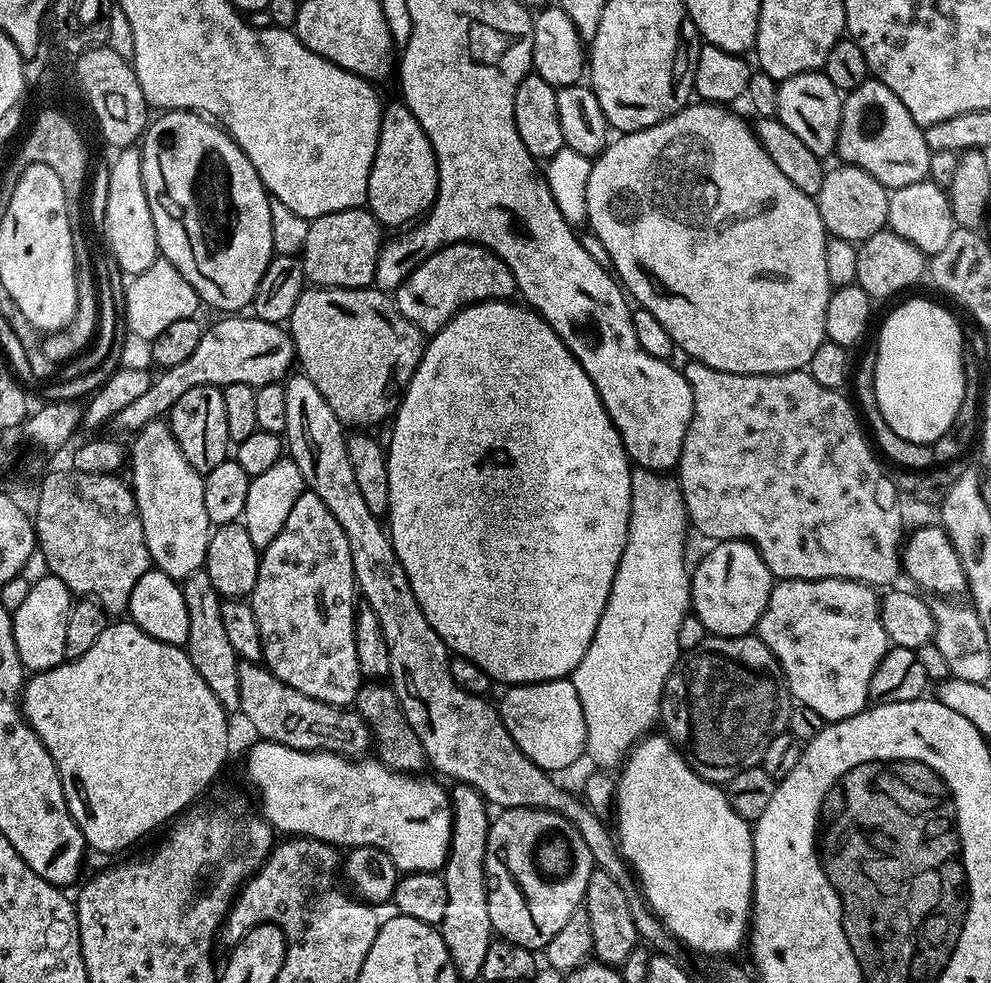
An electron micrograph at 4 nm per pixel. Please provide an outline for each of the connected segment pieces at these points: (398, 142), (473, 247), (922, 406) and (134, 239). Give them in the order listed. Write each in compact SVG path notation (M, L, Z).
M406 106L399 107L383 109L378 146L372 169L368 172L366 207L378 223L388 230L411 225L417 217L427 213L436 201L438 190L438 166L430 138L426 138L418 118L412 116L412 111Z
M461 242L459 244L448 244L444 248L438 249L433 256L426 258L418 267L407 276L395 289L394 299L396 309L406 317L410 323L425 334L435 334L444 325L451 324L452 320L461 310L470 304L480 304L483 300L508 300L517 295L518 289L514 274L501 260L488 248L480 244L470 244Z
M908 300L905 304L900 304L888 317L884 320L884 325L880 328L880 341L876 344L876 385L874 391L876 401L878 402L878 410L882 414L882 418L886 422L886 426L890 426L890 430L894 430L894 434L898 434L898 438L906 438L908 444L923 444L930 446L936 440L941 440L947 432L952 431L952 423L956 420L958 410L964 401L964 391L968 385L968 380L964 376L964 365L966 357L964 357L964 332L960 329L960 324L943 308L940 304L935 304L932 300Z
M121 148L115 155L116 157L108 164L109 185L102 233L108 239L108 248L112 251L117 266L125 272L125 277L131 278L142 274L142 270L146 270L155 262L160 247L156 241L150 202L146 198L146 186L142 182L140 148Z

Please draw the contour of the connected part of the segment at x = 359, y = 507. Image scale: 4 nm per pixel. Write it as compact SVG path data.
M292 374L283 381L284 393L286 394L286 426L284 427L283 435L286 437L286 452L298 466L298 470L302 470L302 478L306 485L307 491L318 494L318 498L322 498L322 502L326 502L326 510L330 510L330 514L334 514L334 518L338 518L338 526L342 526L342 530L346 534L346 542L350 542L350 558L354 566L354 574L356 575L356 586L359 595L362 597L363 603L374 610L374 614L378 614L378 622L382 622L382 634L386 638L386 650L390 650L390 670L388 676L390 677L390 686L398 694L398 702L402 706L402 710L406 714L406 718L410 722L410 726L414 730L414 734L418 734L418 742L422 742L422 750L426 754L428 764L431 767L436 767L441 772L441 777L449 776L452 782L459 782L461 784L468 784L476 792L487 801L489 805L497 804L497 809L503 810L506 808L545 808L548 812L556 812L560 816L564 816L573 826L578 830L578 834L582 834L582 838L586 841L586 846L590 846L590 854L592 855L592 863L595 867L600 868L604 873L609 874L614 882L618 883L618 888L622 892L622 896L626 898L629 903L630 914L633 915L633 921L637 935L648 943L657 953L661 955L675 955L676 948L678 949L678 942L675 937L672 937L668 929L661 922L661 920L653 914L649 905L645 902L644 893L641 891L639 881L636 879L635 872L624 861L624 857L620 854L620 849L614 839L613 833L610 831L609 825L605 821L600 820L588 808L587 804L577 801L564 788L556 788L556 784L551 775L543 772L538 766L534 766L534 762L530 762L530 758L526 758L526 754L522 754L522 750L518 750L518 746L514 742L514 738L510 738L510 734L506 730L506 726L502 722L500 713L495 703L487 704L489 701L482 696L475 696L466 690L462 690L462 686L458 686L458 682L454 682L454 678L450 674L450 666L448 661L450 653L447 646L442 642L442 638L434 630L434 626L430 626L430 622L426 622L426 614L422 614L422 606L420 605L420 597L414 594L410 578L406 574L406 570L402 566L402 562L398 558L398 554L392 545L392 537L382 525L381 517L376 516L370 510L370 506L366 506L365 500L362 498L361 492L358 491L358 482L354 478L354 469L350 466L350 458L348 457L348 446L346 443L346 428L341 424L339 418L334 414L334 410L330 410L330 406L326 406L326 398L322 398L322 394L318 394L318 386L314 386L314 382L310 382L310 378L306 378L303 374Z

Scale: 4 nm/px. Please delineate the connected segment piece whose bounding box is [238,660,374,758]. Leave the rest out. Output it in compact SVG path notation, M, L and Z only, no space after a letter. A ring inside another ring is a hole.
M240 660L238 666L238 698L240 699L241 717L248 719L248 724L262 740L273 740L276 744L296 748L299 752L336 752L339 756L360 758L373 747L374 741L368 724L360 713L351 707L340 708L336 704L318 702L286 686L263 663L252 664Z

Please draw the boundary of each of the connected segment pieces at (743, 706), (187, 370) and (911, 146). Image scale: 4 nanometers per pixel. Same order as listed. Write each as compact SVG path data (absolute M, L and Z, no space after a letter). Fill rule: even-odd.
M709 635L699 646L691 649L670 674L660 699L659 723L662 728L664 724L663 731L668 739L680 749L688 765L699 776L711 784L724 786L734 778L734 774L763 765L766 746L770 746L778 734L788 731L793 703L778 658L774 658L770 646L766 646L759 636Z
M254 314L225 315L217 324L209 328L207 325L203 329L194 354L190 354L186 362L163 369L159 373L161 376L157 375L135 402L130 402L130 406L122 406L114 418L114 424L127 434L135 434L151 420L167 417L174 402L178 402L178 398L182 398L182 394L194 386L248 384L258 389L264 384L283 381L289 375L288 367L293 367L293 364L292 338L281 325L260 320Z
M870 78L866 82L862 82L862 86L858 86L853 92L847 93L843 97L843 101L842 122L838 130L835 150L835 155L840 156L839 159L843 163L853 164L866 170L866 174L878 178L878 182L882 182L884 187L889 190L910 186L919 180L928 179L928 167L933 153L926 146L924 128L916 124L914 118L910 118L910 110L906 110L906 106L902 106L902 102L898 102L894 90L887 88L880 80Z

